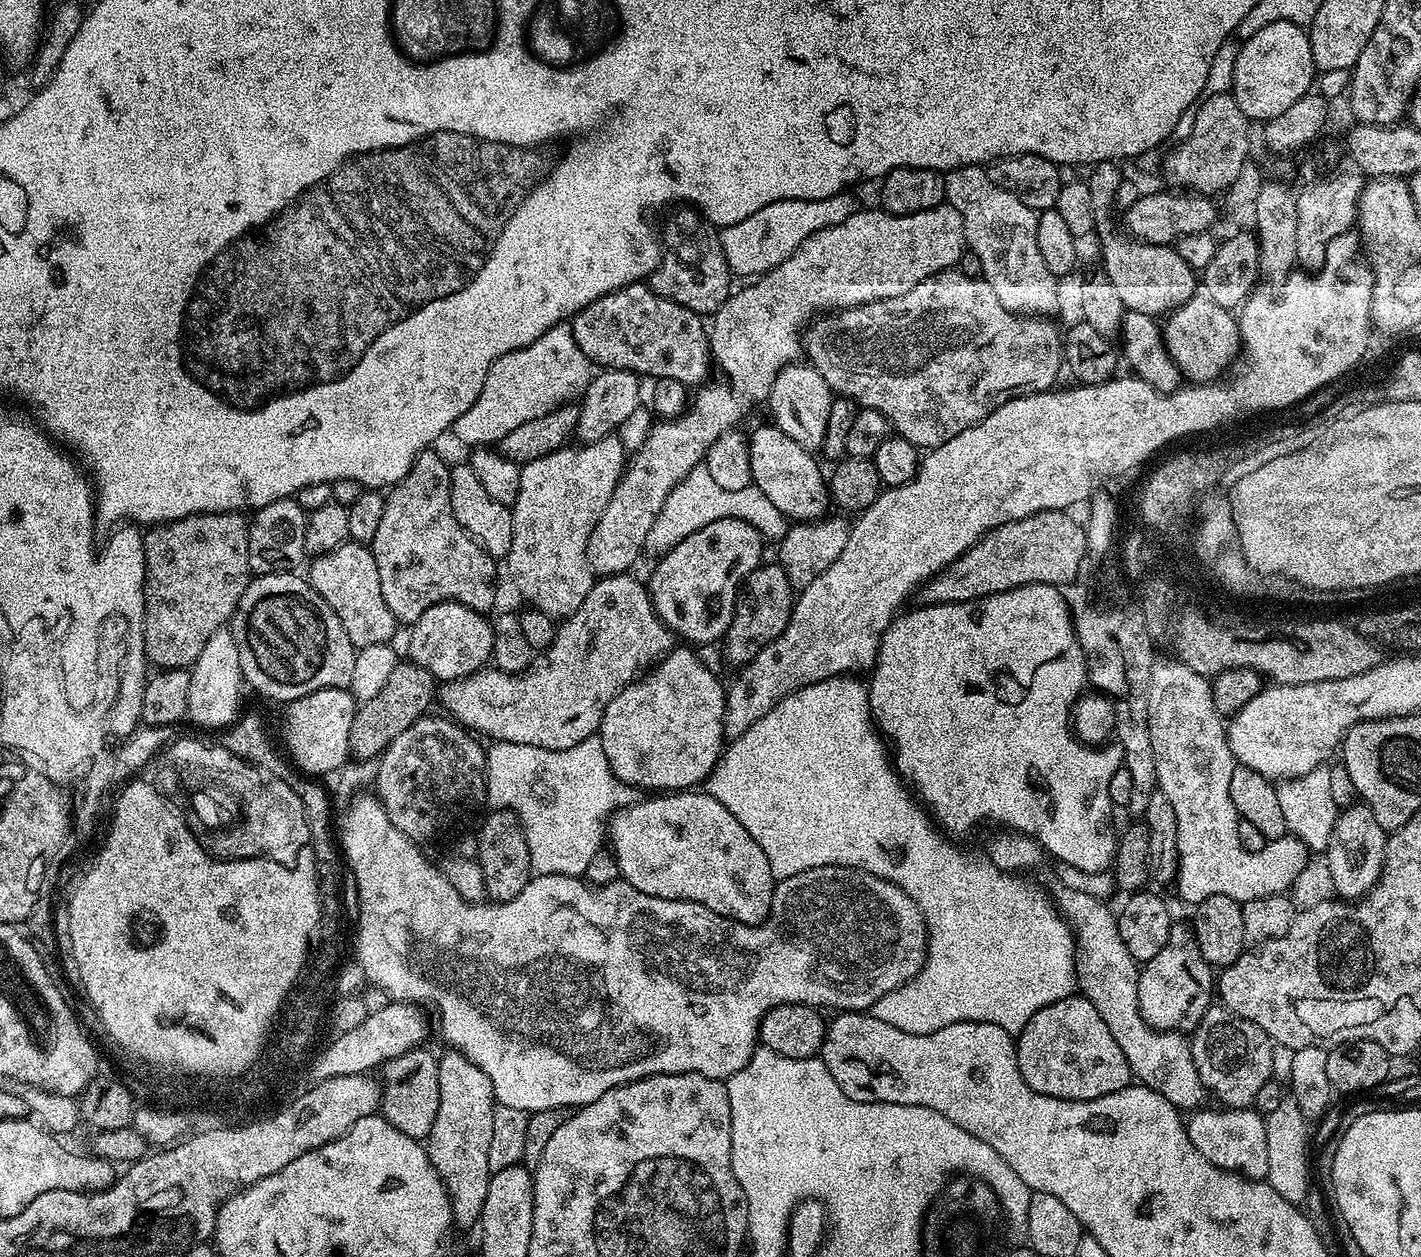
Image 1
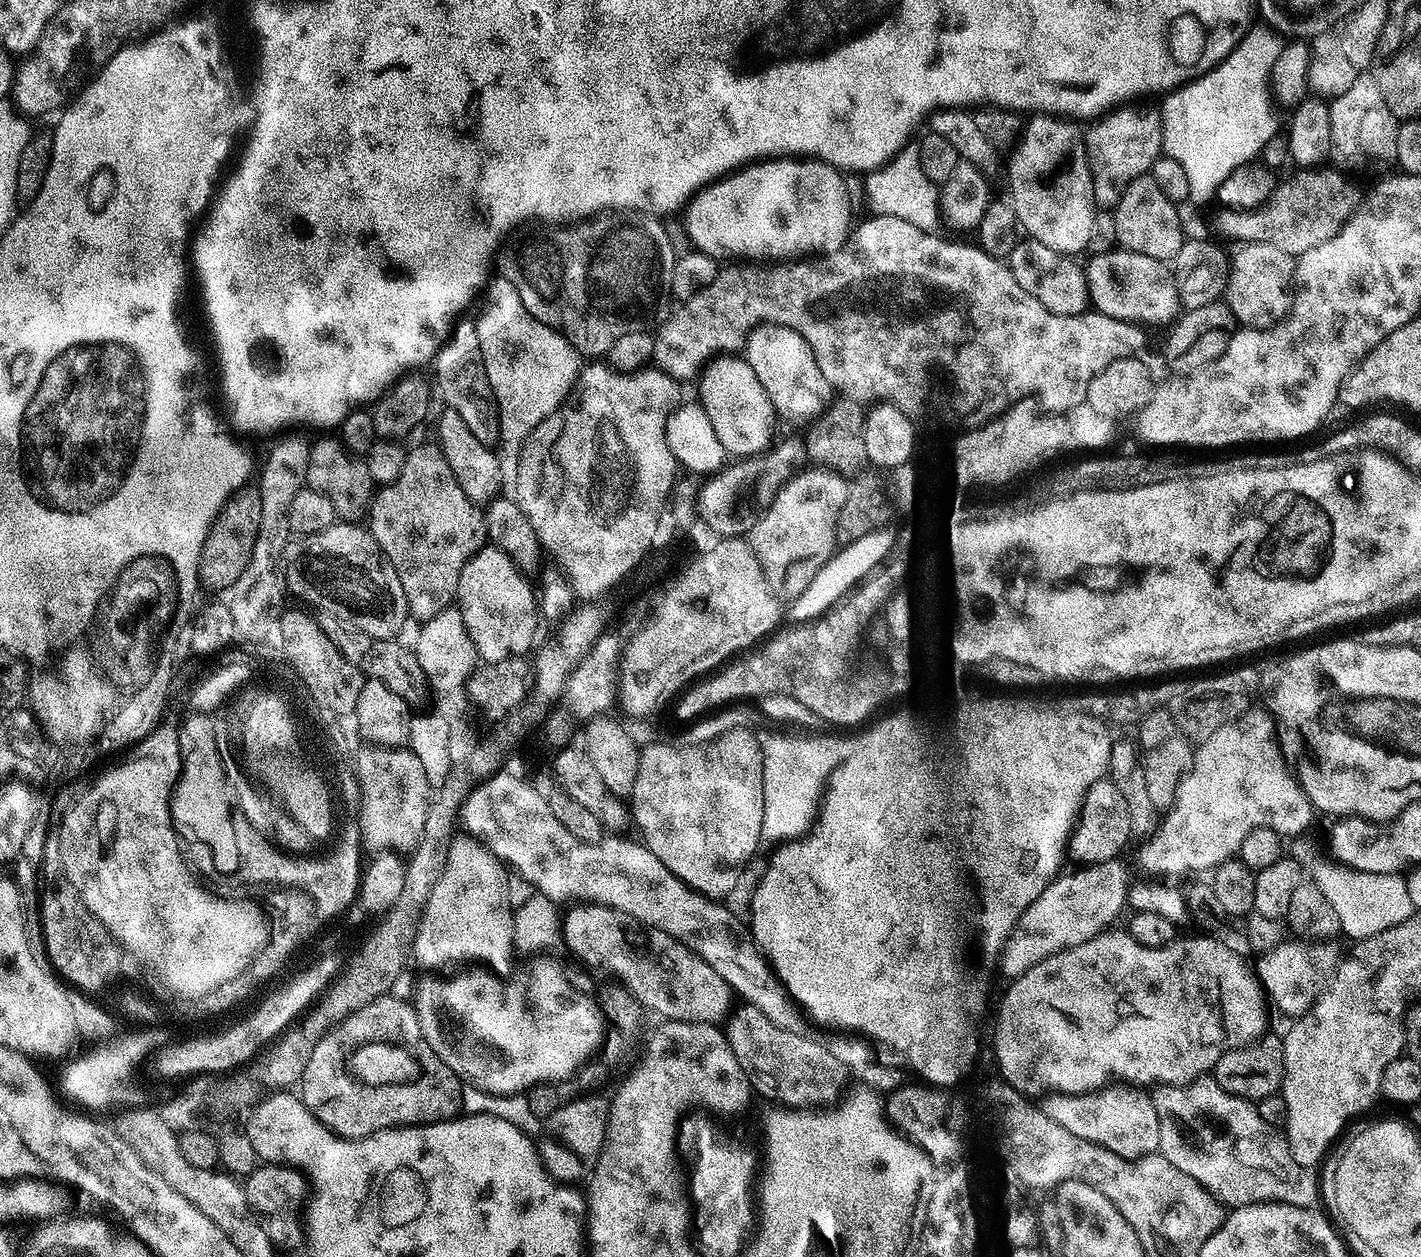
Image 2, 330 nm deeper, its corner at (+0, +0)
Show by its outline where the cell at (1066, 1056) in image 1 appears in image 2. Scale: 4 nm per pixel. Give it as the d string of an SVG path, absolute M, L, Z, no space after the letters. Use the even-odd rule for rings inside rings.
M1116 1082L1097 1088L1095 1092L1059 1092L1043 1097L1044 1112L1058 1126L1066 1126L1072 1134L1078 1134L1097 1144L1104 1144L1119 1156L1135 1158L1155 1153L1160 1147L1160 1127L1156 1113L1156 1101L1143 1087L1128 1082Z

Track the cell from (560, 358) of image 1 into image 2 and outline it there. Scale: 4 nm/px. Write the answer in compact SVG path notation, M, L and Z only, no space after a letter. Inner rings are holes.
M497 275L495 279L487 285L486 297L488 301L484 304L480 316L475 317L476 333L478 334L478 346L480 347L480 363L486 370L486 378L492 387L492 399L496 402L496 410L500 413L500 439L498 441L498 455L500 457L500 470L504 474L512 474L516 471L516 458L520 455L520 448L524 445L524 441L539 424L543 422L550 414L554 414L560 408L560 405L567 400L568 395L576 386L577 380L580 379L580 370L582 367L582 357L576 348L564 337L560 332L556 332L550 326L546 326L542 322L538 322L538 318L534 318L526 310L526 306L522 306L522 298L518 298L518 290L514 290L514 282L510 282L507 278Z

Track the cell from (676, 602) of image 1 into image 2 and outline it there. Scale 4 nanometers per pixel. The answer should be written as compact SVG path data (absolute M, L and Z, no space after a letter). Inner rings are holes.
M819 466L796 473L778 490L772 505L761 511L758 522L747 533L746 543L769 581L788 579L792 592L800 593L834 553L836 519L848 500L849 481Z

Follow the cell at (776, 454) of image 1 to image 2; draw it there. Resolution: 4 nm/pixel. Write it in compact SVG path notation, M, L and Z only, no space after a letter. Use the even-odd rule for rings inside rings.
M722 354L704 365L699 380L703 419L714 426L714 434L718 434L718 442L722 442L729 457L760 456L773 447L772 427L778 424L778 417L747 359L736 354Z

